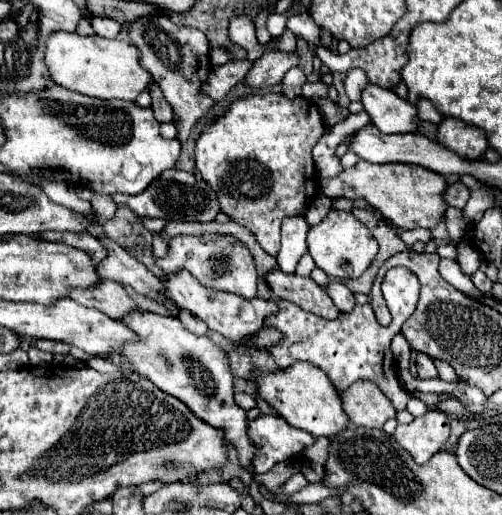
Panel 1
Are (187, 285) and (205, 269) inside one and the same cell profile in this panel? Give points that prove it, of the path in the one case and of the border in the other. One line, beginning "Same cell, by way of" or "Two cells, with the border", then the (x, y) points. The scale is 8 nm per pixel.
Two cells, with the border (167, 275), (187, 270), (204, 286), (242, 296), (242, 298), (252, 299), (257, 297)

